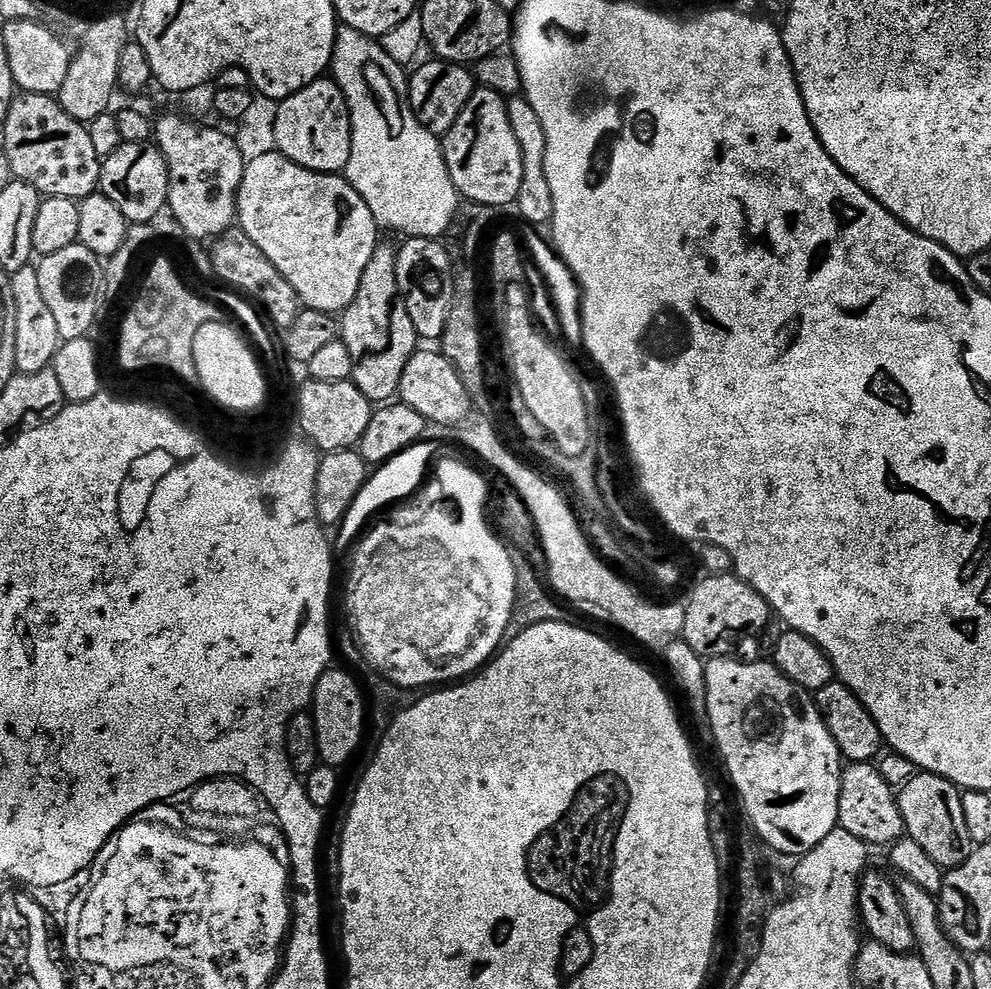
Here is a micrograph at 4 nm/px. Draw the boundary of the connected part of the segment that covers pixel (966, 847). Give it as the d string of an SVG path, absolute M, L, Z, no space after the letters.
M917 772L915 776L899 789L897 800L902 810L905 833L936 865L945 870L956 868L968 860L974 845L963 817L963 793L956 784L933 772Z

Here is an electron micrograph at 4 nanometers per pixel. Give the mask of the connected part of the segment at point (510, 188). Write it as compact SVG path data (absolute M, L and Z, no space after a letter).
M477 87L448 133L442 137L446 170L465 201L500 210L515 205L522 190L522 146L510 126L508 100L500 92Z

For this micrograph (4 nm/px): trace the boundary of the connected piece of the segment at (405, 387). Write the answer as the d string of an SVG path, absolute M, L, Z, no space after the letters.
M424 348L417 349L403 371L398 396L401 403L410 405L412 409L422 414L427 423L434 422L438 426L448 426L448 428L459 427L469 421L474 410L473 398L466 390L461 376L453 369L453 364L438 350L434 352Z

